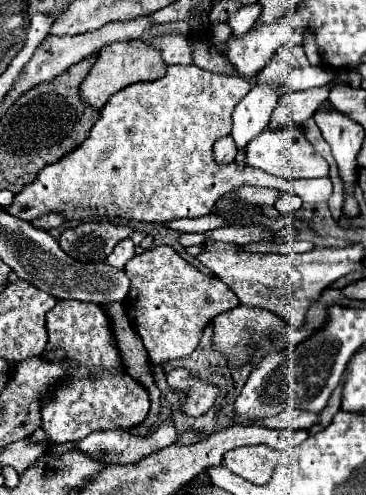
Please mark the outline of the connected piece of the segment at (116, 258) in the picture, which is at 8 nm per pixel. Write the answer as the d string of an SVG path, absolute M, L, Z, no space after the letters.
M123 239L113 249L113 253L107 257L105 263L111 265L111 267L115 267L115 269L123 269L127 265L127 261L133 259L133 257L135 257L135 245L133 245L133 241L131 239Z

